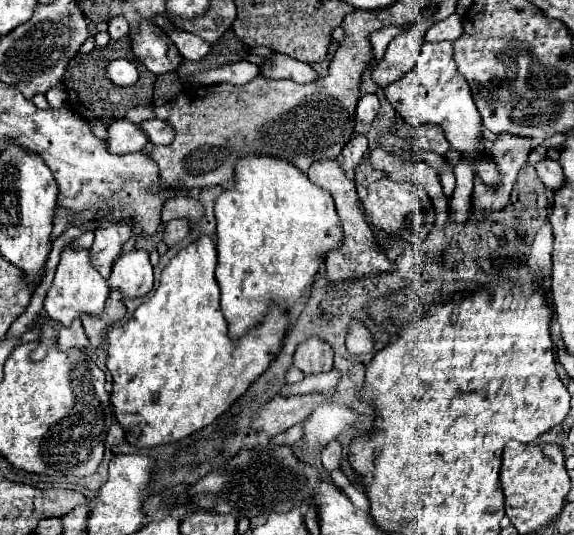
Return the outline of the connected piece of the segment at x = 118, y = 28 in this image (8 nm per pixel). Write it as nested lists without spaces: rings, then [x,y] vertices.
[[[115,16],[115,18],[109,20],[109,36],[113,40],[123,38],[127,32],[129,32],[129,24],[127,24],[127,18],[125,16]]]

